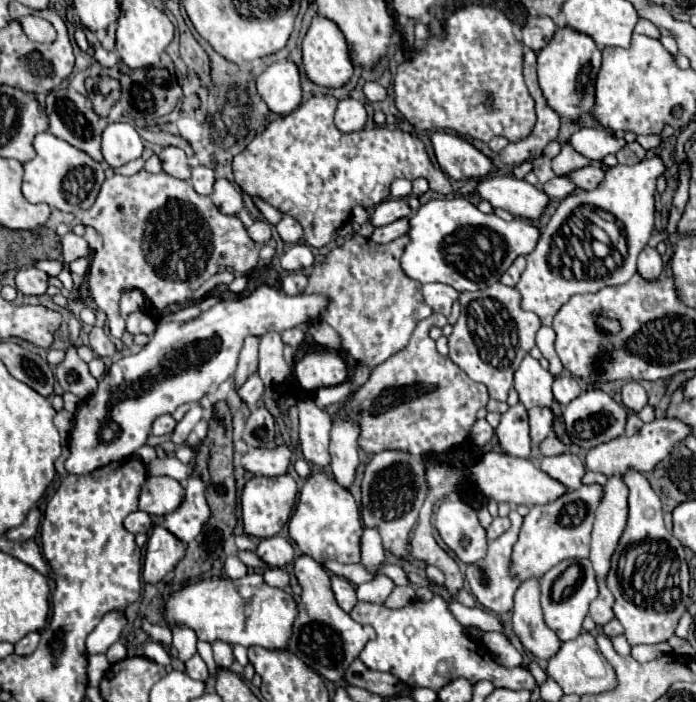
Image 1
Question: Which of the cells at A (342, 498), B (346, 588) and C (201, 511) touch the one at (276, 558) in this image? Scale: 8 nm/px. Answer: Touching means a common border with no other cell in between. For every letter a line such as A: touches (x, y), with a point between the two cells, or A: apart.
A: touches (290, 540)
B: apart
C: apart

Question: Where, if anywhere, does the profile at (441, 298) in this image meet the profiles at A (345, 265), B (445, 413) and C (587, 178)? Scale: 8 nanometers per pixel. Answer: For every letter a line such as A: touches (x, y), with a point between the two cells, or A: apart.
A: touches (425, 301)
B: touches (441, 313)
C: apart

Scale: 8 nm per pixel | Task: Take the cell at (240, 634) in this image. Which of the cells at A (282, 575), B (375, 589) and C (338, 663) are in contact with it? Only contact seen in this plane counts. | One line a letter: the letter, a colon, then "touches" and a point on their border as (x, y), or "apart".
A: touches (272, 585)
B: apart
C: touches (293, 623)

